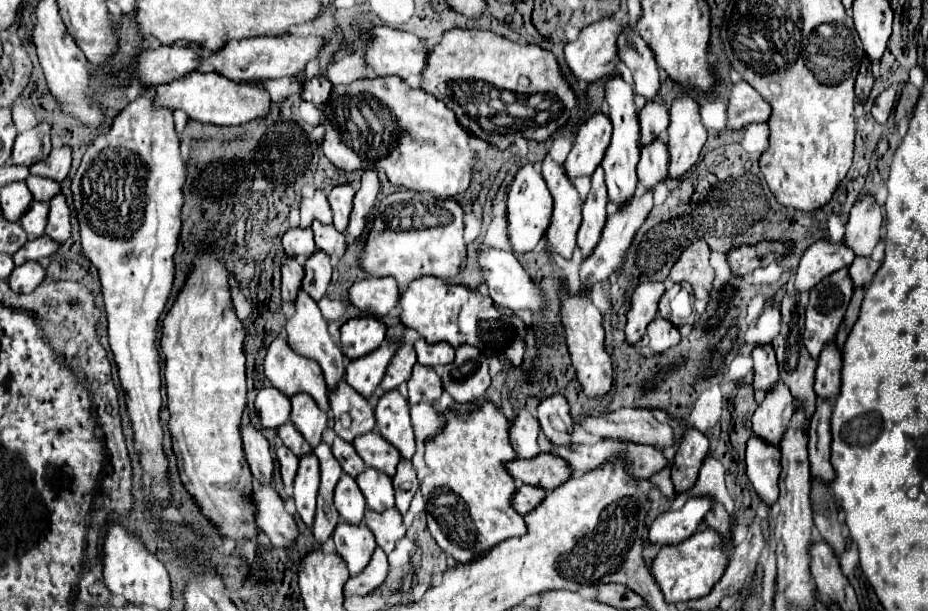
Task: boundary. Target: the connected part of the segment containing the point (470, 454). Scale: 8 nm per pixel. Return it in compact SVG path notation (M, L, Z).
M483 403L481 409L469 413L469 415L455 415L449 411L443 411L439 405L433 405L437 411L445 413L447 425L445 429L425 441L425 463L429 467L429 475L423 479L421 489L427 491L427 527L437 541L437 545L455 559L455 563L469 563L489 549L493 549L497 543L519 537L527 533L527 525L523 521L523 515L519 515L513 509L513 495L517 491L515 479L509 475L505 463L513 461L517 455L509 441L509 421L503 413L497 411L493 403Z

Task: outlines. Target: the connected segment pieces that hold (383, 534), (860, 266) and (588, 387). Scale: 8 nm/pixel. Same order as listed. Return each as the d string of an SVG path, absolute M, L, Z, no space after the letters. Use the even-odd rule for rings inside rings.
M367 509L365 511L365 525L373 531L377 545L385 553L391 553L395 549L395 543L399 539L403 539L407 533L401 513L397 509L389 509L385 513L373 513Z
M855 257L853 265L849 267L849 277L853 281L853 289L857 287L869 287L873 275L877 273L881 265L873 259L861 259L861 257Z
M565 295L563 297L563 327L565 327L565 339L569 347L569 355L573 361L573 367L577 369L577 379L583 385L583 393L589 399L599 399L611 391L613 385L613 363L609 353L605 353L605 331L601 325L599 309L591 303L589 297L577 295Z

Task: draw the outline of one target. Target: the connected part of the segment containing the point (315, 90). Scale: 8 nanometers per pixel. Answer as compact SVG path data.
M313 77L305 81L305 91L303 91L303 101L309 101L313 105L323 105L329 101L329 95L333 91L333 85L325 77Z

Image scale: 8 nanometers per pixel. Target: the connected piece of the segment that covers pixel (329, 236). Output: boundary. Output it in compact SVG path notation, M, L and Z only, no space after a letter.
M313 223L311 229L315 233L317 249L321 249L333 257L343 257L345 249L347 249L343 233L337 233L337 229L333 229L333 225L321 225L321 223Z

